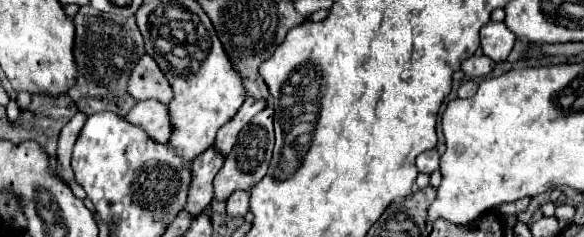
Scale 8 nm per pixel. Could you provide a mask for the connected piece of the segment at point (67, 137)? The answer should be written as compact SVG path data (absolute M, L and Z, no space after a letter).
M78 112L64 128L62 128L62 134L60 134L60 140L58 140L58 170L62 170L62 178L70 180L74 178L72 176L72 168L70 168L70 156L72 156L72 146L86 122L86 114Z

